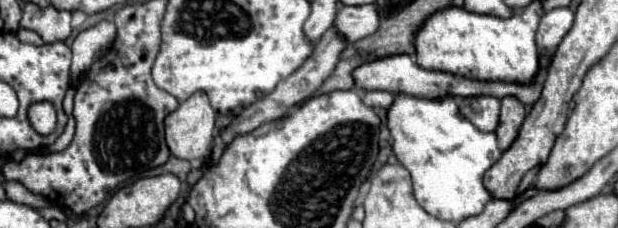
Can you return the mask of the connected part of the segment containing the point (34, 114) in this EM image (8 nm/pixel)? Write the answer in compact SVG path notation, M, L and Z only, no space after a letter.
M39 102L39 104L31 104L27 118L31 122L31 126L35 128L35 132L39 132L41 136L47 136L55 130L57 126L57 116L51 104L47 102Z

